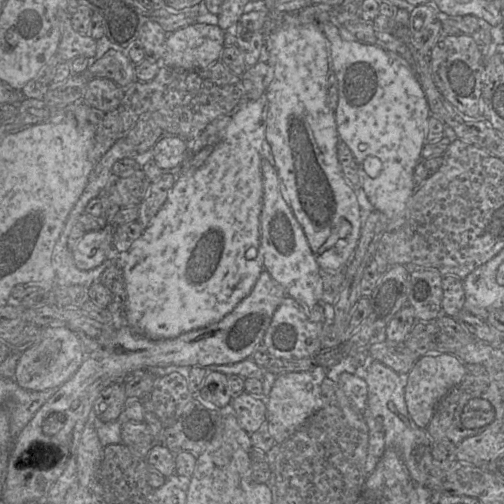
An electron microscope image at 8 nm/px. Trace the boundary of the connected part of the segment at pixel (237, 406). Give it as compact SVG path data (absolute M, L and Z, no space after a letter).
M247 392L234 395L226 411L230 411L239 425L248 434L252 434L267 419L266 400L256 398Z

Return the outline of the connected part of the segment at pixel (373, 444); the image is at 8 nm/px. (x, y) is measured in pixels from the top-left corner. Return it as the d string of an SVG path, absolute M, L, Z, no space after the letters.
M373 361L367 367L365 381L368 385L366 408L363 412L369 432L368 457L366 471L370 474L386 448L395 448L401 455L412 480L428 487L428 479L415 456L418 446L432 444L427 428L419 427L411 418L405 401L405 377L379 361Z

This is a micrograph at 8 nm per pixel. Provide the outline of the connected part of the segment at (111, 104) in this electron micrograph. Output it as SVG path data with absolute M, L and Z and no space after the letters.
M108 78L89 80L82 100L102 112L115 110L124 97L124 90Z

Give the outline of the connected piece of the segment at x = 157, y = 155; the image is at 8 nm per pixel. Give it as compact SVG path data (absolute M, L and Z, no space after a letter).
M164 135L152 148L152 156L164 171L173 171L189 158L188 141L175 135Z

